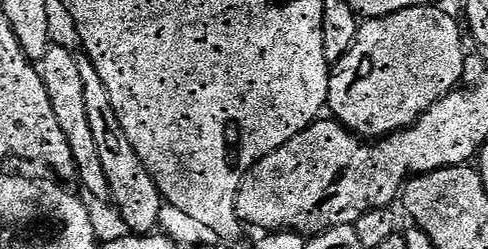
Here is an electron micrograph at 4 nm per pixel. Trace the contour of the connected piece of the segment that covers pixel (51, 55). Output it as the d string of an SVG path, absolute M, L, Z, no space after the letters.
M59 42L48 45L46 58L38 62L40 77L46 86L46 94L50 94L50 106L54 106L54 114L58 117L58 124L70 142L72 157L76 162L78 178L96 196L109 195L106 172L98 158L98 142L94 142L94 134L90 130L90 118L86 118L86 98L82 94L82 70L80 60L68 48L63 48Z

